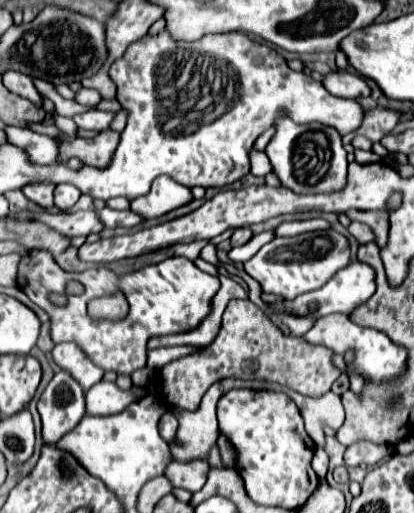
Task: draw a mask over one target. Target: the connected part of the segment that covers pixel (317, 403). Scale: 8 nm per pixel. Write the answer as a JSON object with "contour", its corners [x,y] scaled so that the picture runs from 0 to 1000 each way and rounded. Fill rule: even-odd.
{"contour":[[[696,756],[696,772],[725,795],[725,807],[739,827],[739,842],[768,873],[783,873],[787,838],[816,838],[831,823],[831,795],[821,772],[807,764],[787,764],[778,776],[729,772]]]}

